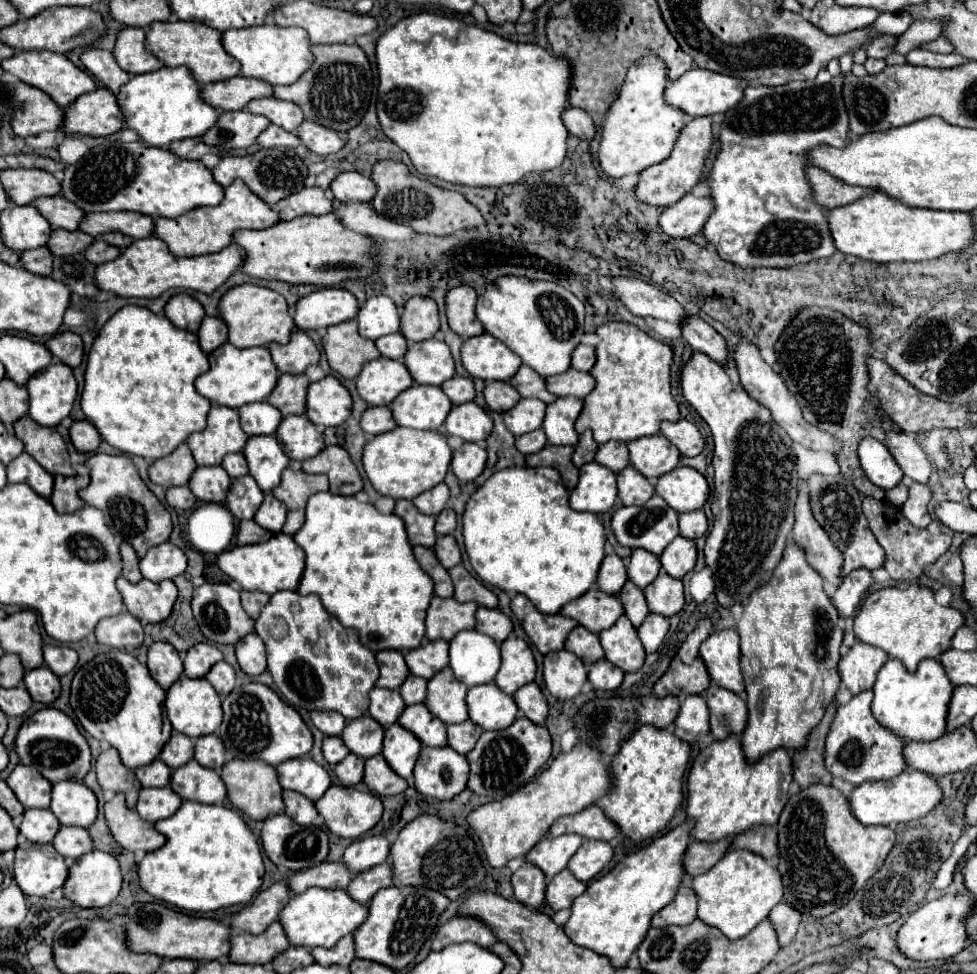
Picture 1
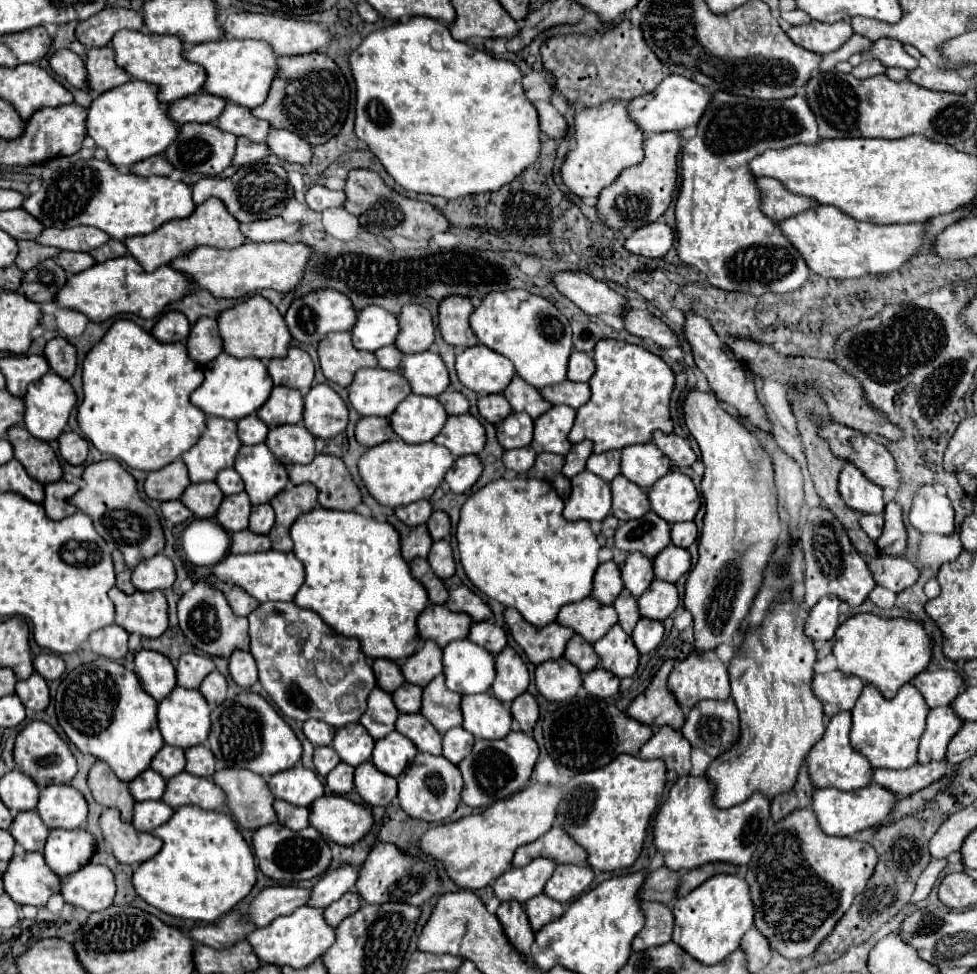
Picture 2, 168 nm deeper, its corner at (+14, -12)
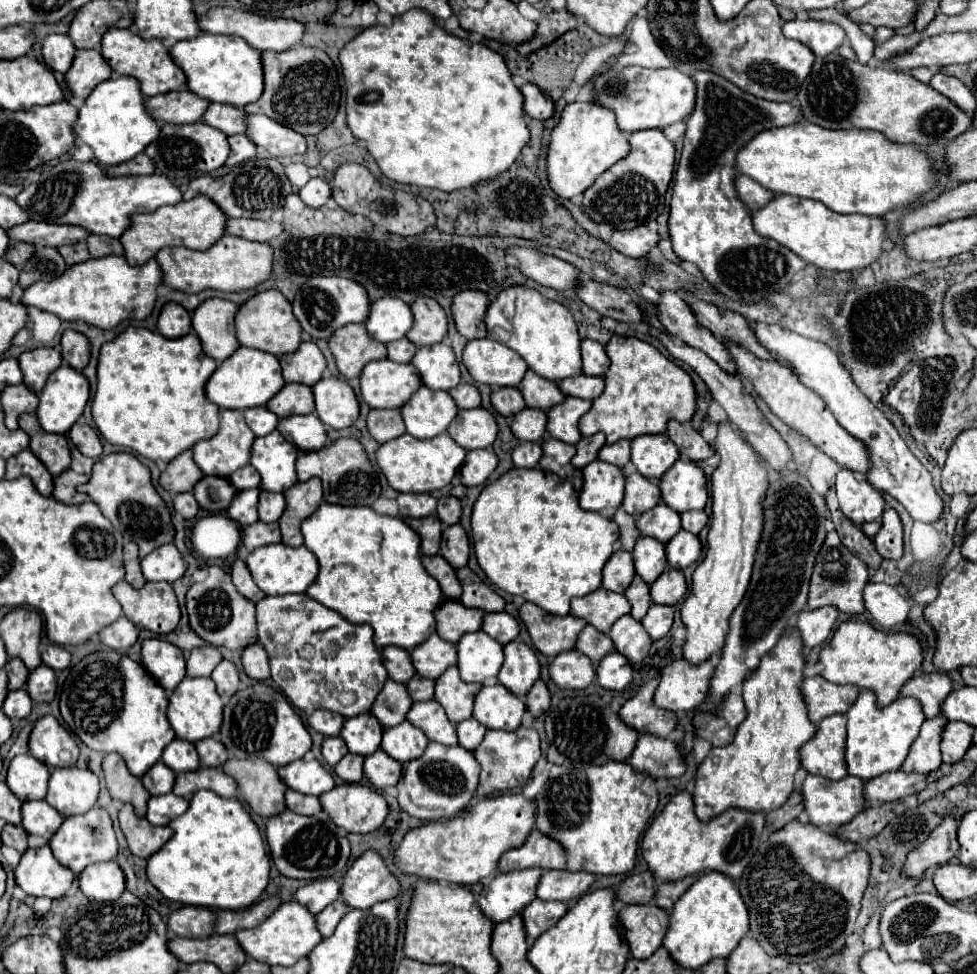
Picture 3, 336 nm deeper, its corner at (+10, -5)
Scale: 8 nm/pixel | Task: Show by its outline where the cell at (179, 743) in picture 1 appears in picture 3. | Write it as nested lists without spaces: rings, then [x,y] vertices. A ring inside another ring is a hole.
[[[178,737],[164,749],[162,761],[172,771],[176,771],[176,773],[192,771],[192,769],[198,769],[200,767],[200,761],[198,761],[198,753],[196,753],[194,743],[184,741],[184,739],[178,739]]]

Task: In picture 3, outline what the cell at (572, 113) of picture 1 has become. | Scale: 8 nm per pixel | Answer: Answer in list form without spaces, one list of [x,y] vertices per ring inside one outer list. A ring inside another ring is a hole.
[[[526,83],[526,85],[520,87],[520,93],[522,93],[522,97],[524,97],[524,113],[526,113],[528,117],[540,119],[540,121],[552,117],[552,111],[554,111],[552,107],[554,107],[554,103],[552,103],[552,99],[550,99],[546,93],[542,93],[536,85]]]

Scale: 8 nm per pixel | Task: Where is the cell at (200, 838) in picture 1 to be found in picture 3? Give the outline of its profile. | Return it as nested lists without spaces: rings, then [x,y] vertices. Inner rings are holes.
[[[206,789],[194,793],[190,799],[190,807],[184,815],[176,817],[170,827],[174,829],[174,837],[148,859],[148,879],[150,883],[170,901],[178,901],[182,905],[188,903],[234,903],[234,905],[202,905],[208,909],[246,909],[250,907],[266,889],[270,879],[270,859],[262,841],[262,835],[246,811],[246,807],[238,799],[218,797],[218,793],[210,793]]]

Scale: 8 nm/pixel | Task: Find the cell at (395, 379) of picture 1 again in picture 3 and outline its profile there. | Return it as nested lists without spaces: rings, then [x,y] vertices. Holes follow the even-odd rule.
[[[390,359],[370,361],[360,375],[360,391],[372,409],[400,409],[422,385],[412,363],[392,363]]]

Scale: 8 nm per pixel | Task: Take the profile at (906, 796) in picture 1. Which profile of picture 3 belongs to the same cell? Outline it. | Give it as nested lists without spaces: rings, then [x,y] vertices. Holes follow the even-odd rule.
[[[808,775],[804,779],[800,791],[802,791],[802,797],[804,797],[804,809],[810,817],[810,823],[818,825],[822,831],[834,833],[834,829],[852,821],[852,817],[856,817],[864,809],[862,789],[864,789],[864,781],[860,781],[858,777],[848,775],[840,781],[830,781],[830,779],[820,777],[820,775]]]

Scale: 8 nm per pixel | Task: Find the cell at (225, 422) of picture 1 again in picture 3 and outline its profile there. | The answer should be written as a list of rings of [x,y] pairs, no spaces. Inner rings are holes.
[[[222,409],[220,411],[220,431],[212,439],[206,439],[206,441],[200,441],[194,445],[194,449],[192,449],[194,461],[198,463],[198,467],[202,469],[204,475],[230,477],[230,473],[234,473],[236,469],[250,463],[250,449],[252,449],[254,439],[256,439],[256,435],[252,433],[252,429],[248,429],[242,411]]]

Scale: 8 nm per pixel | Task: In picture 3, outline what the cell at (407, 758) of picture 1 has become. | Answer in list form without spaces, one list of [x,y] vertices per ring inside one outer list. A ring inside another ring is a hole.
[[[402,721],[396,727],[384,729],[382,749],[400,763],[418,759],[428,745],[428,737],[408,721]]]

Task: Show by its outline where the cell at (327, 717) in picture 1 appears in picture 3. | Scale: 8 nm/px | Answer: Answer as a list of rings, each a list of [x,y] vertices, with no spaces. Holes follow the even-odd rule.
[[[312,711],[308,717],[308,723],[312,729],[322,733],[324,737],[332,737],[332,735],[340,735],[344,717],[332,711]]]

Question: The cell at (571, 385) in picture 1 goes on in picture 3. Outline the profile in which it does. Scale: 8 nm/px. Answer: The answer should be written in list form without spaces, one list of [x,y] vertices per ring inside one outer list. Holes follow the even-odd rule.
[[[580,373],[576,377],[562,379],[558,383],[558,387],[562,389],[564,395],[572,395],[572,397],[580,397],[580,399],[596,399],[604,391],[604,379]]]

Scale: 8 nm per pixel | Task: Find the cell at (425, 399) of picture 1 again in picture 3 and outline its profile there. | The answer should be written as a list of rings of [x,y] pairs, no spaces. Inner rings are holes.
[[[426,385],[420,387],[402,407],[406,431],[418,439],[430,439],[444,433],[456,413],[458,405],[450,393],[432,391]]]

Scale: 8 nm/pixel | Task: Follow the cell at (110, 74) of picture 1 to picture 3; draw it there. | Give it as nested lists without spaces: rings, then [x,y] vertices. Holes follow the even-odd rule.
[[[48,35],[42,41],[42,57],[52,71],[66,73],[72,65],[74,53],[76,53],[76,47],[72,45],[68,35]]]

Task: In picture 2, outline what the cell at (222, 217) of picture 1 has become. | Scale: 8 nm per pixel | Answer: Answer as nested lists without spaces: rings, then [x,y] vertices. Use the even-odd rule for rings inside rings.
[[[210,198],[204,204],[200,204],[190,218],[170,220],[164,226],[160,226],[156,232],[150,232],[146,236],[132,236],[132,238],[124,240],[128,252],[136,260],[140,260],[140,264],[142,264],[142,268],[146,272],[154,272],[156,268],[176,260],[176,256],[188,254],[188,252],[192,252],[198,246],[238,248],[244,242],[246,242],[246,236],[242,236],[238,220],[234,220],[234,216],[230,216],[230,212],[226,212],[226,206],[218,198]]]

